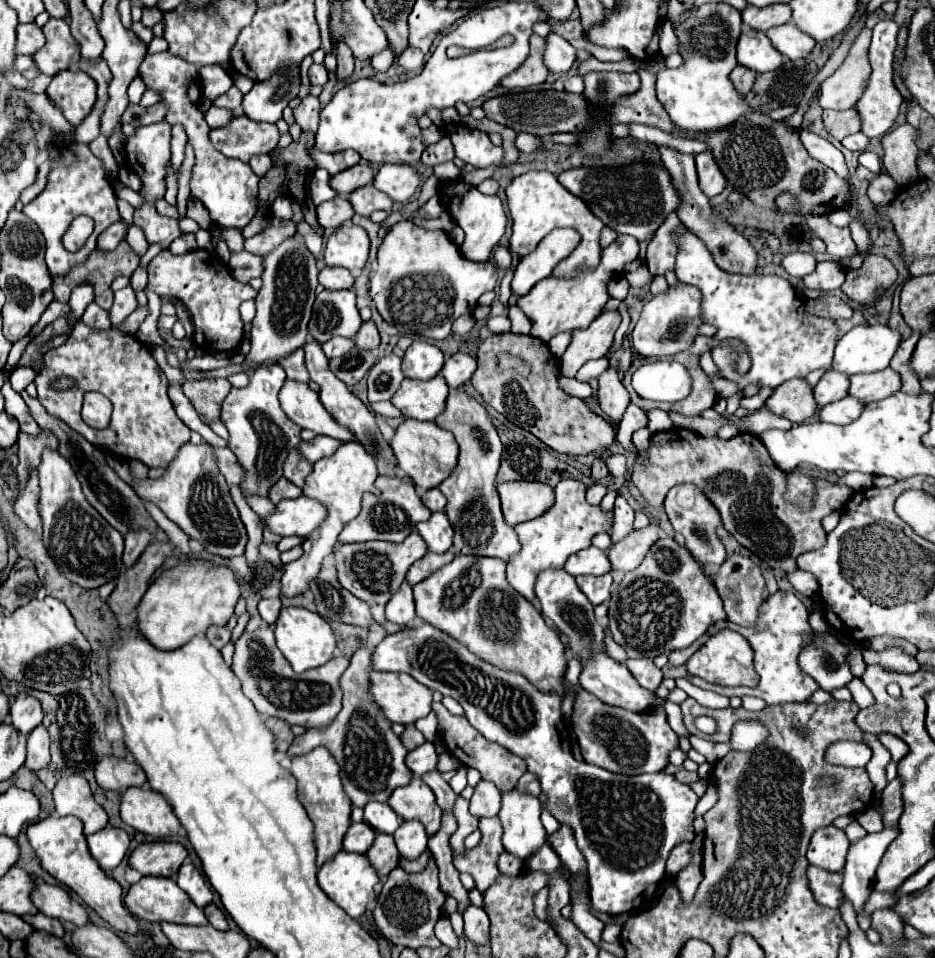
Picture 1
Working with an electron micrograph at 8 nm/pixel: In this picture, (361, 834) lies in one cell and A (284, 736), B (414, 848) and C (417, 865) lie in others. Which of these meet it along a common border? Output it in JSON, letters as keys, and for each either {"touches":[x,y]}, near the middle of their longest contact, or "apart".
{"A":"apart","B":"apart","C":"apart"}

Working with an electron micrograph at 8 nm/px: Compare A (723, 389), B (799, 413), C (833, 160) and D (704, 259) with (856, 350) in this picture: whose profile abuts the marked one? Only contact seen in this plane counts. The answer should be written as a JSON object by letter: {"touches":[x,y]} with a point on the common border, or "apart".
{"A":"apart","B":"apart","C":"apart","D":{"touches":[833,353]}}

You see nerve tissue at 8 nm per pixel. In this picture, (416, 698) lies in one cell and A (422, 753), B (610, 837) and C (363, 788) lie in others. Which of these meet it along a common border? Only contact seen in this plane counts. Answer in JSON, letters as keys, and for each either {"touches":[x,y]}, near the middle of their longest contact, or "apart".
{"A":"apart","B":{"touches":[406,673]},"C":{"touches":[376,702]}}

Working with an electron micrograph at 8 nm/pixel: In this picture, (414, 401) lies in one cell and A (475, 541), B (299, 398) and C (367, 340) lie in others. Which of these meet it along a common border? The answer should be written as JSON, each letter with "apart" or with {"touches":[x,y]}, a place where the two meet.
{"A":{"touches":[445,405]},"B":"apart","C":"apart"}

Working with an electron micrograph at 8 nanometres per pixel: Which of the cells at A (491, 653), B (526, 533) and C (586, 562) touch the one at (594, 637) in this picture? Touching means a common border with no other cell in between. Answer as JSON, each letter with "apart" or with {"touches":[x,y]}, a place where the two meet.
{"A":{"touches":[564,639]},"B":{"touches":[536,579]},"C":{"touches":[569,573]}}

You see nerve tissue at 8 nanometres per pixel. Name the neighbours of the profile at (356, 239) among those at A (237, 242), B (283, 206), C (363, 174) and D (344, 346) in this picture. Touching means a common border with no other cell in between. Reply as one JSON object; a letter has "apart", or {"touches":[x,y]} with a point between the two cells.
{"A":"apart","B":"apart","C":"apart","D":"apart"}

